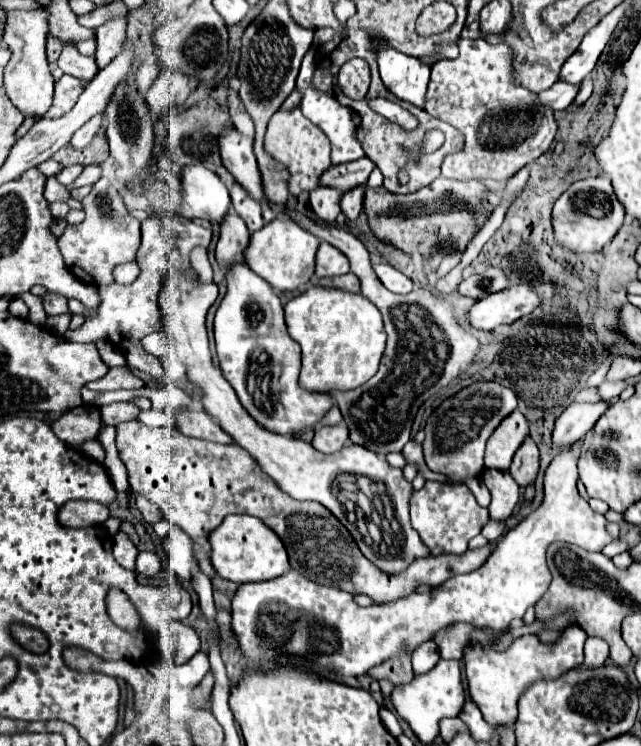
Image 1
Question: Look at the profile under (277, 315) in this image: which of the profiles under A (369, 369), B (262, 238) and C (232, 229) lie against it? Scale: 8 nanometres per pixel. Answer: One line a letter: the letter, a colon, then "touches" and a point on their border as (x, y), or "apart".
A: touches (300, 357)
B: touches (261, 277)
C: touches (231, 264)

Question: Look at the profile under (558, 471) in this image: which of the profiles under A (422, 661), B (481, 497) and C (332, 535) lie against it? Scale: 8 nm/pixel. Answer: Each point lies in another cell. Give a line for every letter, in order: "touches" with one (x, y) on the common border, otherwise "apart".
A: touches (420, 643)
B: apart
C: touches (320, 583)

